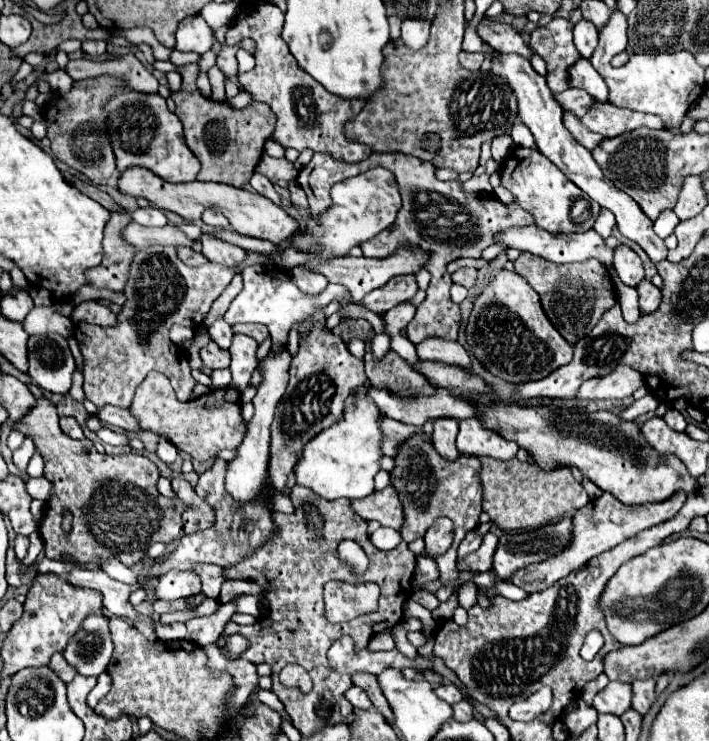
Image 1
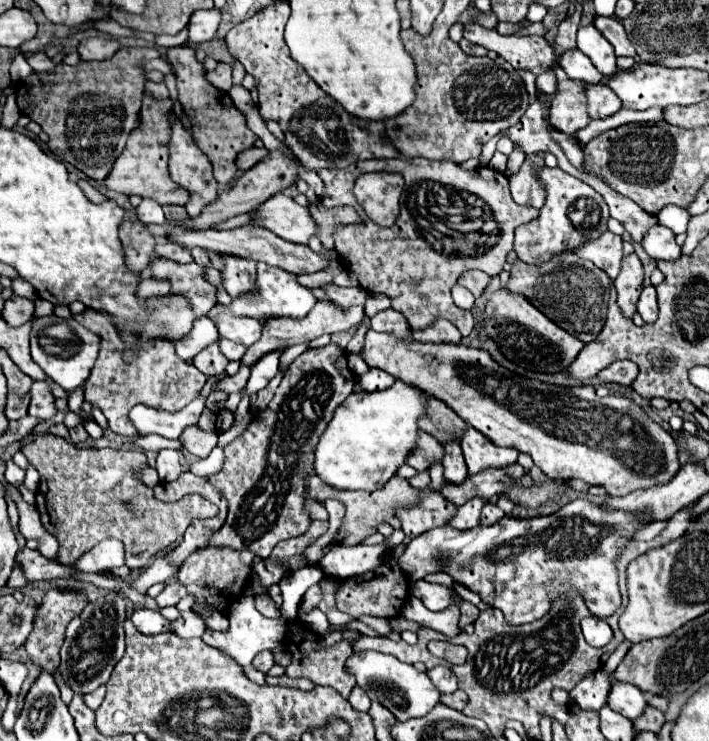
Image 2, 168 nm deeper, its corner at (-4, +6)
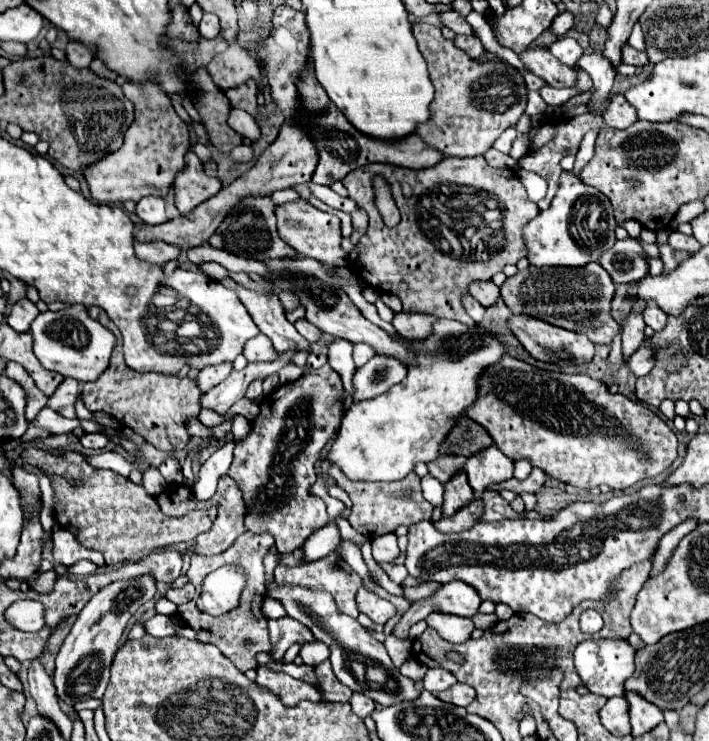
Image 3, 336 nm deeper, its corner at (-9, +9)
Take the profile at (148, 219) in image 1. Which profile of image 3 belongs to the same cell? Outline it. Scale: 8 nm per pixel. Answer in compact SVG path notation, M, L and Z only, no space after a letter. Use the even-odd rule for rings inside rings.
M146 196L136 204L136 214L144 224L156 226L156 224L164 224L166 212L164 212L164 200L156 198L156 196Z

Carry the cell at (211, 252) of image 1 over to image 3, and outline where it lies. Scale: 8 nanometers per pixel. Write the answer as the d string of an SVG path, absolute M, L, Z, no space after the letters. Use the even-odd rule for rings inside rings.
M242 286L236 288L236 294L240 298L240 302L246 306L246 310L250 312L252 320L256 322L256 326L260 328L262 334L266 334L276 352L288 352L288 350L300 350L300 352L312 352L310 344L296 332L294 324L290 324L284 316L284 308L278 300L278 296L274 294L256 294L250 292Z

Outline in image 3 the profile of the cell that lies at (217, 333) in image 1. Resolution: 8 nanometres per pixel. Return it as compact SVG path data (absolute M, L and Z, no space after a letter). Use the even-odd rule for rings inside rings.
M258 334L256 338L248 340L244 346L244 356L248 358L248 362L274 362L276 354L278 352L274 350L272 342L268 342L264 334Z

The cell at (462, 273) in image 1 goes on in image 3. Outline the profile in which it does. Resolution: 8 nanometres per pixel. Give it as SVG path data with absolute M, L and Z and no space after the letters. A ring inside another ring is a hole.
M474 282L470 286L470 294L482 304L482 306L494 306L500 298L500 288L494 282Z

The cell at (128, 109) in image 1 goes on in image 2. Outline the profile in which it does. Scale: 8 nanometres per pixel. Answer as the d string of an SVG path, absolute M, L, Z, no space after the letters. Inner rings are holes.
M171 111L169 113L169 123L171 123L171 139L167 143L169 149L169 173L171 179L181 185L183 189L187 189L191 193L189 203L185 205L189 217L197 217L203 207L207 207L207 203L215 201L215 197L219 195L219 183L215 181L213 173L211 173L211 161L201 153L201 149L195 145L191 133L185 129L185 125L177 119L177 115Z

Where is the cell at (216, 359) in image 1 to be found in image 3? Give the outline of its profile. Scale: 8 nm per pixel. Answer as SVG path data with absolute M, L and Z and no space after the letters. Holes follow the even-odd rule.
M224 362L224 364L218 364L218 366L208 366L204 370L200 370L198 378L196 378L196 384L200 386L200 392L208 392L212 386L218 386L228 374L232 372L232 364Z

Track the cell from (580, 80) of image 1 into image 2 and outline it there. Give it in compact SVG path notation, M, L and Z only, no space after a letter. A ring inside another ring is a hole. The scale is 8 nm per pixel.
M573 49L573 51L563 53L559 65L563 67L563 71L571 79L579 79L583 83L593 83L593 85L603 81L603 75L595 69L595 65L591 65L591 61L579 49Z

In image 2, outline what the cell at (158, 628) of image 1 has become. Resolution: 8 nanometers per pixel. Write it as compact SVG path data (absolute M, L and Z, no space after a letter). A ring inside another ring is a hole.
M137 607L131 615L131 621L145 635L157 635L161 631L165 631L165 633L171 631L171 621L165 619L159 611L153 611L147 607Z

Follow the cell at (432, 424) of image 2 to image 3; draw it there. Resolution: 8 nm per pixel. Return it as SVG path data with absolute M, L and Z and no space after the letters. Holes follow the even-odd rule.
M462 416L458 420L456 428L452 428L448 438L444 440L440 452L470 458L472 454L478 454L480 450L484 450L484 448L488 448L492 444L494 444L492 436L478 422Z

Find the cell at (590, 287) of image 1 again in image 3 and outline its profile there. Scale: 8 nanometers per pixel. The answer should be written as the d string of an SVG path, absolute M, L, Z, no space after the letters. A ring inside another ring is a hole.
M598 262L582 268L528 266L524 272L506 278L506 282L502 284L502 300L512 310L512 314L526 314L540 318L552 326L586 334L594 344L610 344L620 330L616 320L610 316L612 298L614 282Z

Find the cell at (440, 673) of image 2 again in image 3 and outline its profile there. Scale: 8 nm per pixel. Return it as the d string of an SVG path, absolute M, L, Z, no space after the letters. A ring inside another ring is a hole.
M432 668L422 678L424 690L428 690L432 694L438 694L440 690L448 690L452 684L456 684L456 678L448 670L444 670L444 668Z

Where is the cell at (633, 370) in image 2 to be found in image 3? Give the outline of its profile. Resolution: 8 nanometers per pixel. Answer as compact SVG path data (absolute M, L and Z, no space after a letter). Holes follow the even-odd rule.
M644 342L640 346L640 350L628 360L628 366L630 370L636 374L636 376L646 376L652 368L654 368L654 346L650 342Z

